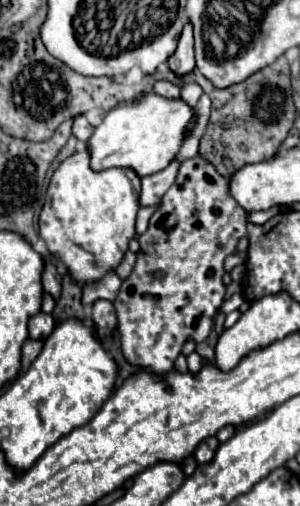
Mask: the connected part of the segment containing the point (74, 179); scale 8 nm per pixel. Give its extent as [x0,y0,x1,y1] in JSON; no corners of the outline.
[39,148,141,284]

